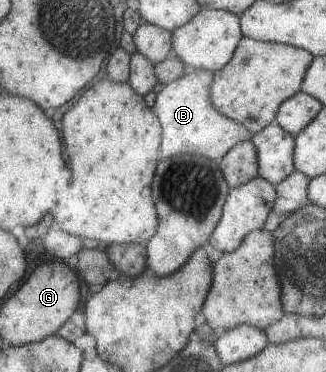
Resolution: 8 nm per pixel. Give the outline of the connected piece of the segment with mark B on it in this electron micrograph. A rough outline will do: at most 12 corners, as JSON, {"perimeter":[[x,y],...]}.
{"perimeter":[[191,68],[156,94],[162,159],[219,164],[254,134],[214,107],[215,73]]}

